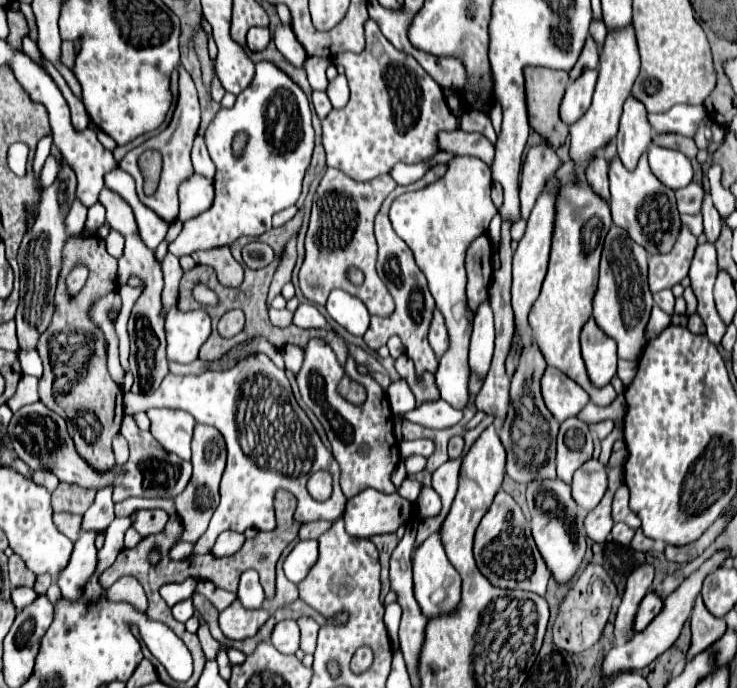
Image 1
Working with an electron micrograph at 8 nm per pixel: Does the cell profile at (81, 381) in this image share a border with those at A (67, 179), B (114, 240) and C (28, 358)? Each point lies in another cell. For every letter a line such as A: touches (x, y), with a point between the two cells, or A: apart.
A: touches (55, 293)
B: touches (108, 251)
C: touches (42, 363)

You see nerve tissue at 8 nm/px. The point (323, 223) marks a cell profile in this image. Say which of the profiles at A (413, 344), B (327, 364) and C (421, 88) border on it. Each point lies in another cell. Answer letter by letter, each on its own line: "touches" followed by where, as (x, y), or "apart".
A: touches (376, 265)
B: apart
C: touches (353, 178)

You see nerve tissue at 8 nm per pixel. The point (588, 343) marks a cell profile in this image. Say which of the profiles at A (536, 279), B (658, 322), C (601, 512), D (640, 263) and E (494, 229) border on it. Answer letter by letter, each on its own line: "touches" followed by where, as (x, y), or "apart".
A: apart
B: apart
C: apart
D: touches (607, 335)
E: apart

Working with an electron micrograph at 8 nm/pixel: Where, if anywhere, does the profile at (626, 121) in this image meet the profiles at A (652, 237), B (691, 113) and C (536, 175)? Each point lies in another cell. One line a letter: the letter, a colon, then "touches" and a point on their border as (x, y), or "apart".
A: touches (627, 167)
B: touches (650, 123)
C: apart

